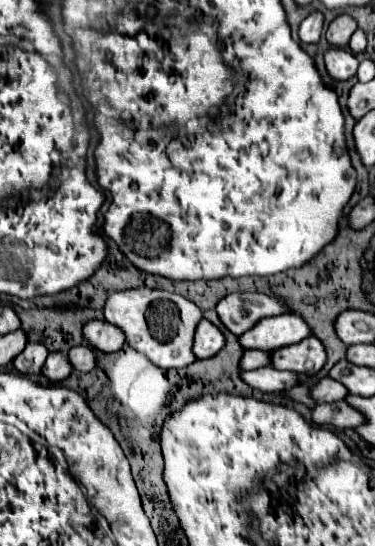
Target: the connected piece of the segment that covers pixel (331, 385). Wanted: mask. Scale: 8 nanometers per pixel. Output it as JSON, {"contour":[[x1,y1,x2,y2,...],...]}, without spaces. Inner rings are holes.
{"contour":[[324,377,316,383,316,387,312,389,312,399,314,401,326,401,326,403,334,403,334,401,342,401,348,397,348,389,338,383,332,377]]}

